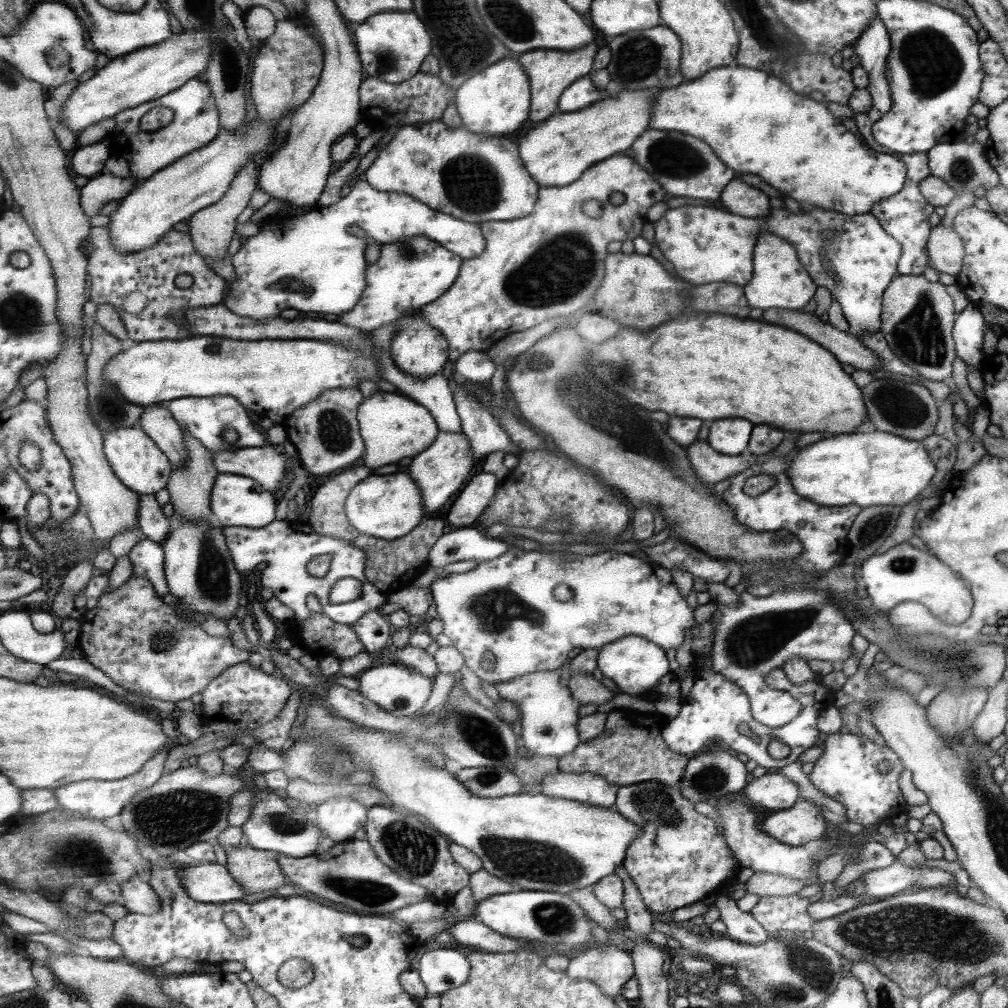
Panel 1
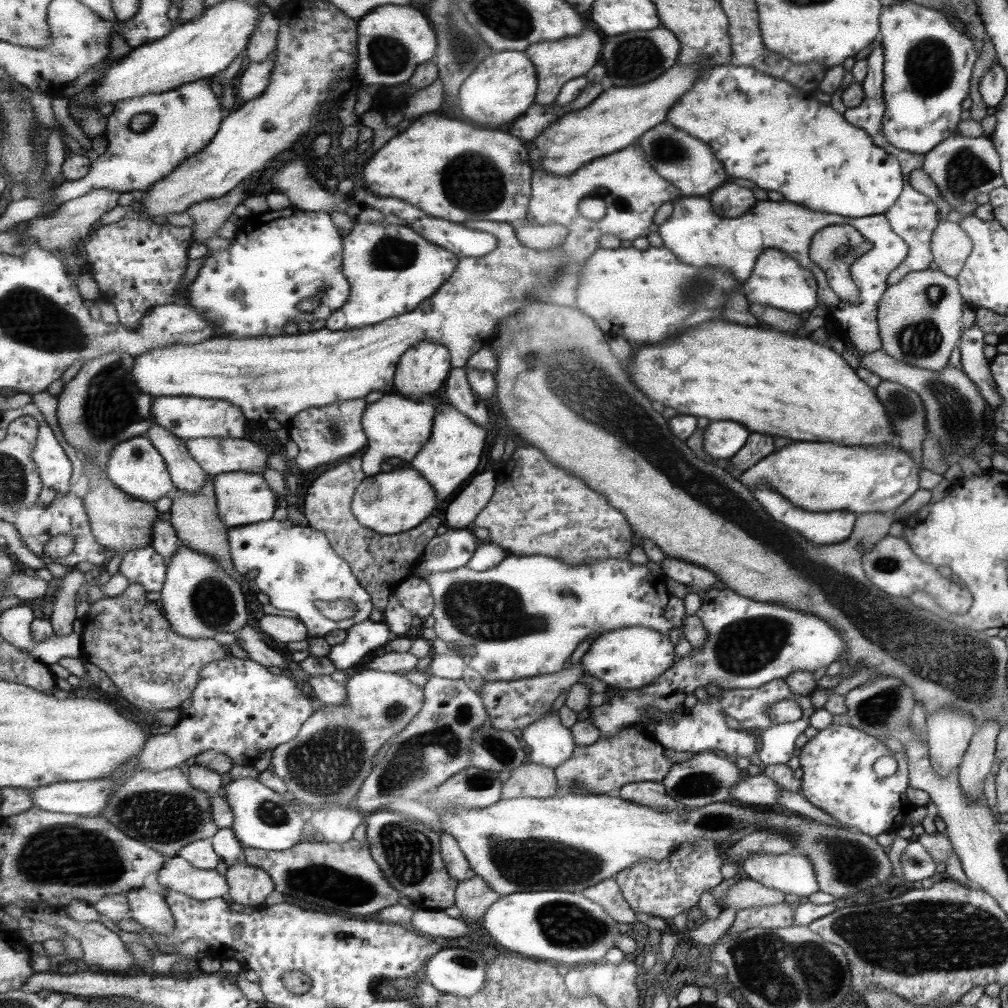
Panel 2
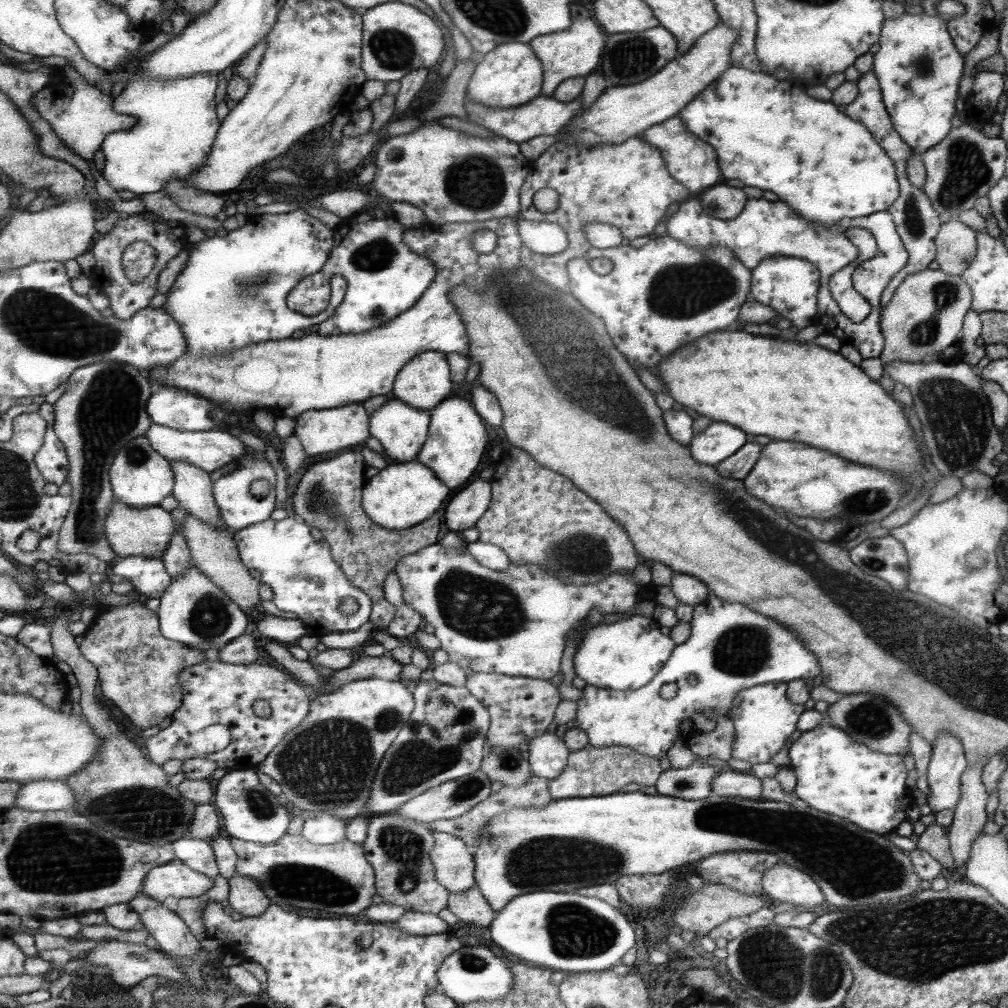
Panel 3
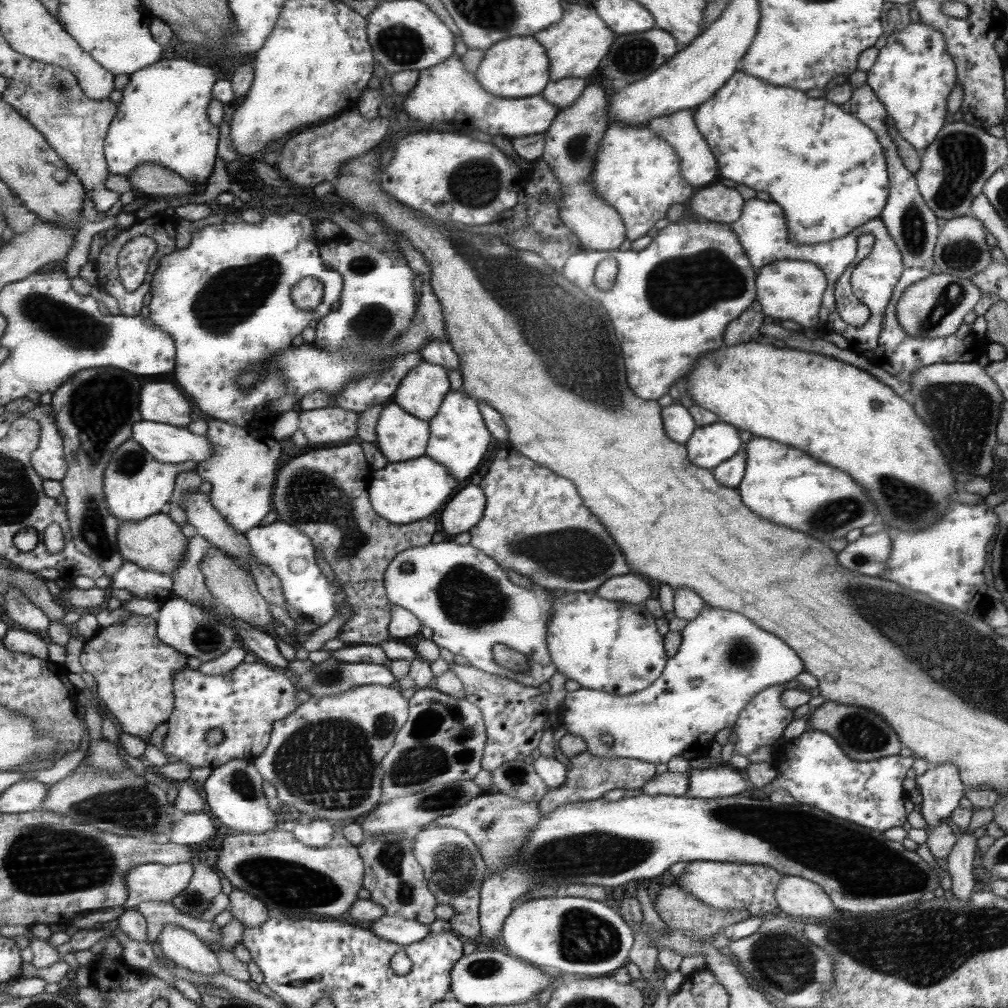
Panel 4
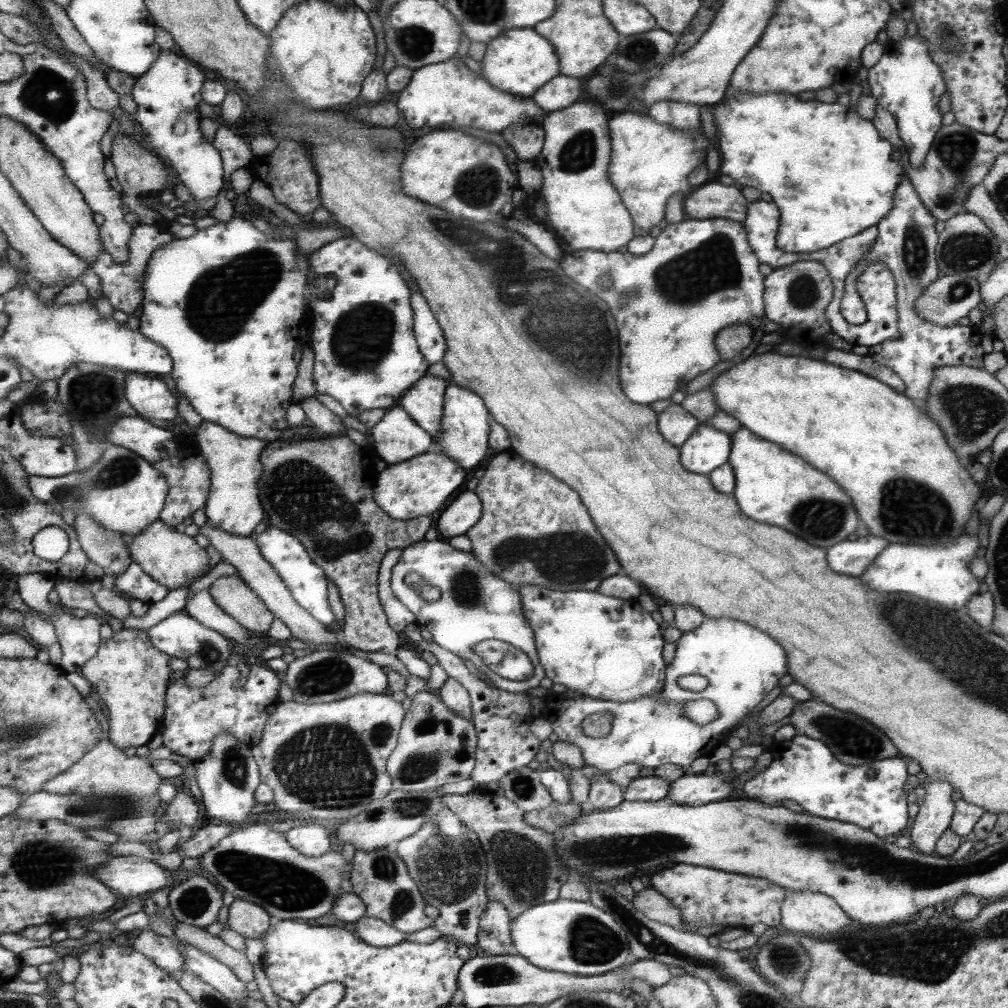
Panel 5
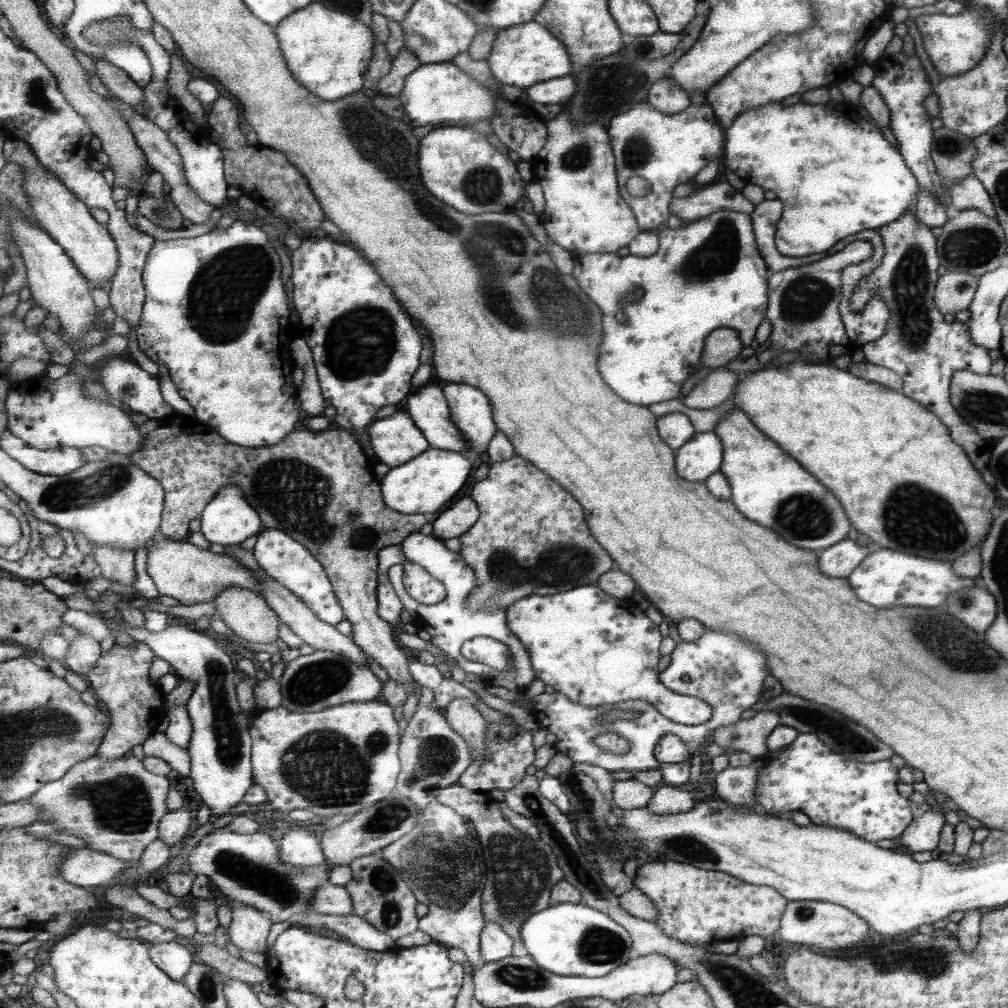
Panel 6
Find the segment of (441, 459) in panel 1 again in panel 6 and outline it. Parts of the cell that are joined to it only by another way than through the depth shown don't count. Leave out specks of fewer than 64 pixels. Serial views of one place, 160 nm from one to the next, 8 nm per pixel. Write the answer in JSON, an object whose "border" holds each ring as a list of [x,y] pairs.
{"border":[[[447,384],[441,389],[449,405],[450,420],[463,433],[468,444],[467,454],[477,458],[498,431],[494,418],[491,418],[489,400],[481,390],[467,384]]]}

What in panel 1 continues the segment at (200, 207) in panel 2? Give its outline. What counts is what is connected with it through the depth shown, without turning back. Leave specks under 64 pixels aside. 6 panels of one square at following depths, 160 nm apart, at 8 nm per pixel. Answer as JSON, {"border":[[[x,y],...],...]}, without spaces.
{"border":[[[247,164],[247,167],[243,168],[243,171],[239,173],[234,184],[230,188],[230,191],[224,196],[222,200],[219,200],[218,204],[205,208],[203,211],[191,216],[188,221],[189,231],[192,234],[194,245],[197,252],[204,257],[208,256],[214,259],[225,258],[227,256],[227,248],[235,236],[235,228],[237,228],[237,218],[241,216],[241,212],[251,206],[251,200],[255,191],[259,186],[259,176],[261,169],[257,168],[257,164]]]}

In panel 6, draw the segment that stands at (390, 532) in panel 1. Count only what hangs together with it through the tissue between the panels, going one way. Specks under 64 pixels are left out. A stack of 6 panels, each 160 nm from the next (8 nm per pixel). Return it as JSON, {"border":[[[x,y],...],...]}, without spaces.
{"border":[[[429,448],[400,466],[389,469],[382,478],[383,500],[390,509],[403,514],[427,514],[439,510],[465,484],[471,472],[471,462],[459,452]]]}

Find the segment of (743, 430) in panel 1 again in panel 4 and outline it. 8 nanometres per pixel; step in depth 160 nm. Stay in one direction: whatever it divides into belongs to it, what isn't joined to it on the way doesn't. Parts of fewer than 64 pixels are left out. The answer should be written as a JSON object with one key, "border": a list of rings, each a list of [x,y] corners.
{"border":[[[717,421],[697,427],[684,447],[691,464],[712,469],[737,455],[742,442],[733,425]]]}

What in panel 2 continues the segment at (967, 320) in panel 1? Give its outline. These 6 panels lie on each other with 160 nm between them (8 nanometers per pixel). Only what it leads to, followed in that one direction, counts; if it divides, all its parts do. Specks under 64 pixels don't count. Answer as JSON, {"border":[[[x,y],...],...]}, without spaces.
{"border":[[[976,323],[967,331],[963,331],[958,348],[960,350],[960,368],[974,381],[979,392],[982,392],[983,400],[986,400],[987,404],[991,405],[991,410],[995,412],[1001,404],[1002,396],[997,392],[991,378],[990,361],[983,357],[983,346],[985,345],[983,335]]]}

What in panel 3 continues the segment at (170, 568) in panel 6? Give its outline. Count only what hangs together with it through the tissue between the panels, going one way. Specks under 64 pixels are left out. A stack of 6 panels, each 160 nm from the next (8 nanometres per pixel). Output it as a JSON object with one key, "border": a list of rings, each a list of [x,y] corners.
{"border":[[[116,498],[111,514],[107,519],[106,531],[107,538],[119,557],[162,558],[177,533],[177,524],[175,524],[175,518],[169,514],[169,511],[163,510],[161,507],[139,510],[138,508],[131,508]]]}

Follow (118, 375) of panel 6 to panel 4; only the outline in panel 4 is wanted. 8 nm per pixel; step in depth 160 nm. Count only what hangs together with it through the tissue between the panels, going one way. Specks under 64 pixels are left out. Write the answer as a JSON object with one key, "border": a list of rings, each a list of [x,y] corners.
{"border":[[[169,382],[145,384],[140,400],[143,418],[177,427],[186,427],[191,424],[195,403],[179,388]]]}

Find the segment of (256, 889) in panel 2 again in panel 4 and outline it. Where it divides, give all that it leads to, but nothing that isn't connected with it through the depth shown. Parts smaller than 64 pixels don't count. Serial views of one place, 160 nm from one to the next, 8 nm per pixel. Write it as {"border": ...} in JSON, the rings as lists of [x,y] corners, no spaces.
{"border":[[[236,888],[230,894],[231,914],[246,928],[263,926],[270,919],[270,910],[258,897]]]}

